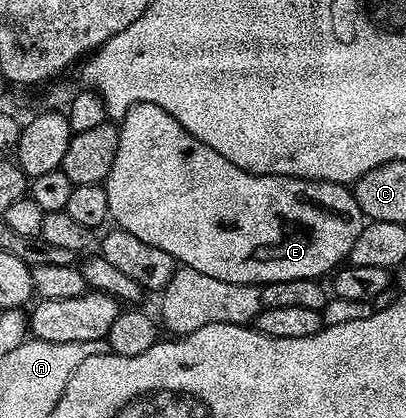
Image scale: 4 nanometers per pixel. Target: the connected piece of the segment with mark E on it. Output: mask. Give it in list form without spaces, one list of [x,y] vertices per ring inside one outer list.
[[[139,103],[132,105],[127,111],[125,117],[120,118],[119,128],[119,151],[115,154],[115,163],[111,167],[111,175],[107,175],[105,180],[105,190],[107,191],[107,203],[109,204],[110,218],[120,228],[126,229],[131,235],[135,235],[135,239],[143,239],[143,243],[151,243],[151,247],[159,247],[159,251],[167,251],[167,255],[171,255],[173,260],[187,268],[194,268],[201,271],[205,275],[211,275],[214,279],[221,279],[226,283],[235,284],[251,284],[251,285],[270,285],[271,283],[279,283],[287,279],[321,279],[326,275],[332,274],[348,258],[351,247],[355,247],[355,239],[359,239],[359,231],[363,231],[363,227],[367,224],[367,218],[359,211],[359,203],[355,203],[352,192],[344,185],[336,185],[330,181],[312,181],[311,179],[303,179],[302,177],[280,177],[279,175],[263,175],[262,173],[248,173],[239,167],[235,167],[235,163],[231,163],[231,159],[223,159],[223,155],[219,155],[219,151],[215,151],[211,147],[207,147],[207,143],[203,143],[199,139],[195,139],[195,135],[187,132],[180,123],[171,115],[167,115],[167,111],[163,111],[163,107],[155,107],[155,103]]]

